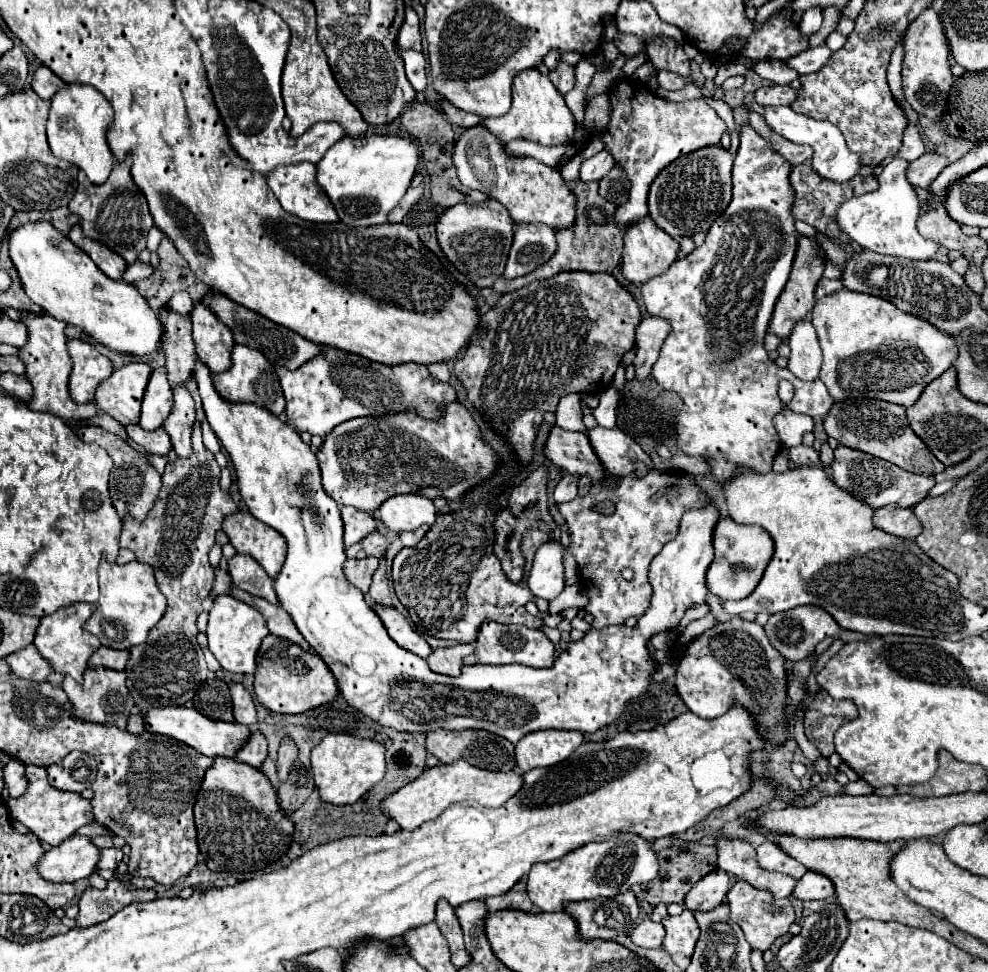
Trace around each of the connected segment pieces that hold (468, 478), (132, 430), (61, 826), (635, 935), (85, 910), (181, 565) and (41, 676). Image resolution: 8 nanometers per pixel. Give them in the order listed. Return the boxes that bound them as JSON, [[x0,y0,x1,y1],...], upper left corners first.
[[317,402,499,512],[127,426,173,456],[7,766,93,846],[631,918,665,948],[77,880,157,928],[121,422,237,712],[7,644,51,680]]

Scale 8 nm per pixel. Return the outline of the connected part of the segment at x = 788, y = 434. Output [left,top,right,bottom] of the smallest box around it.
[773,408,813,448]

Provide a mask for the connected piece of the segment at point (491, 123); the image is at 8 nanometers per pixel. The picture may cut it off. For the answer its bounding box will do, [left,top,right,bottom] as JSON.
[483,70,575,146]

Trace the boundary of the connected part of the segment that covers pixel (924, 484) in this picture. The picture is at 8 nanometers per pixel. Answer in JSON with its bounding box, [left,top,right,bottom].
[831,446,935,508]

